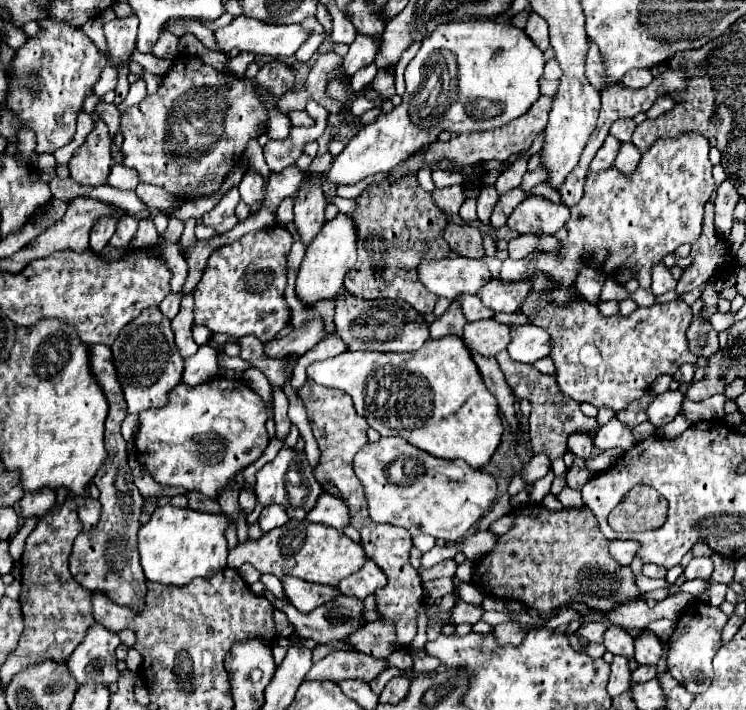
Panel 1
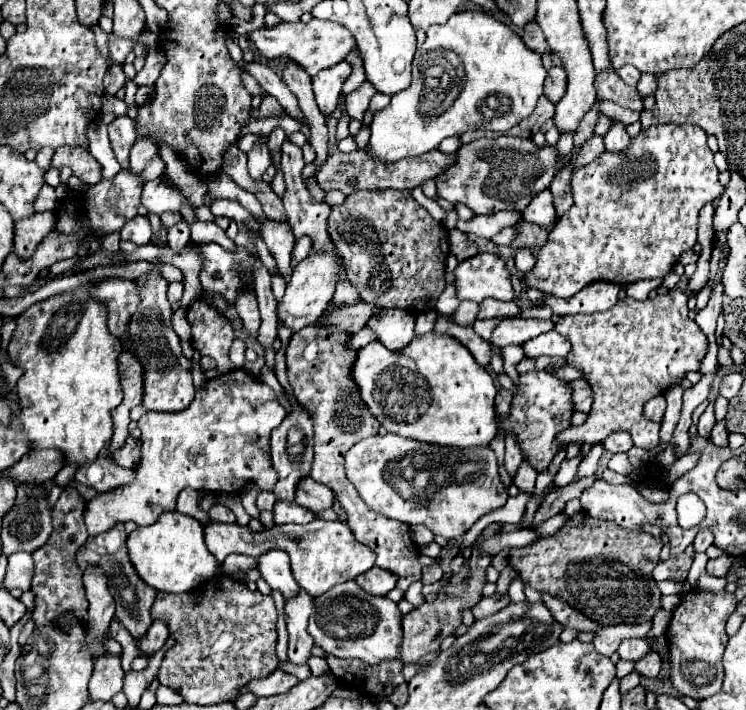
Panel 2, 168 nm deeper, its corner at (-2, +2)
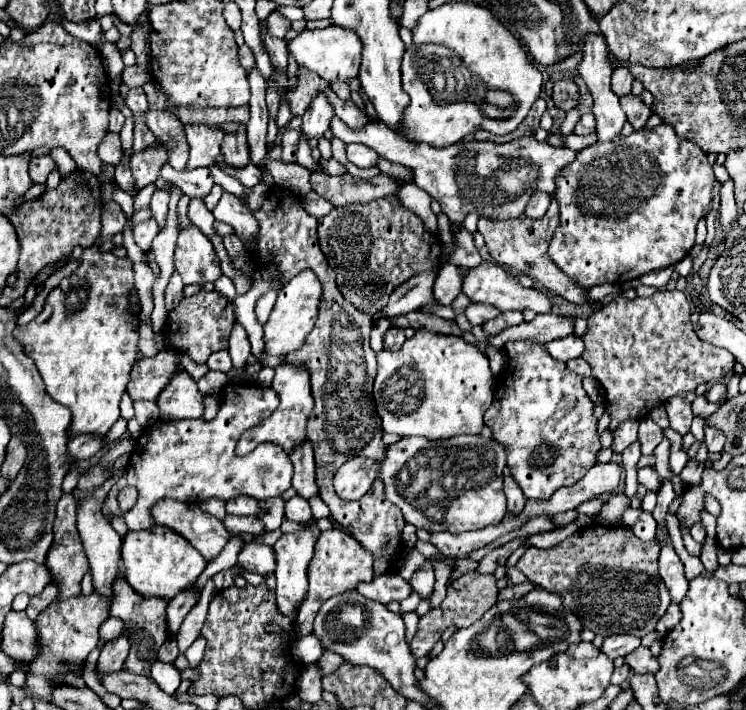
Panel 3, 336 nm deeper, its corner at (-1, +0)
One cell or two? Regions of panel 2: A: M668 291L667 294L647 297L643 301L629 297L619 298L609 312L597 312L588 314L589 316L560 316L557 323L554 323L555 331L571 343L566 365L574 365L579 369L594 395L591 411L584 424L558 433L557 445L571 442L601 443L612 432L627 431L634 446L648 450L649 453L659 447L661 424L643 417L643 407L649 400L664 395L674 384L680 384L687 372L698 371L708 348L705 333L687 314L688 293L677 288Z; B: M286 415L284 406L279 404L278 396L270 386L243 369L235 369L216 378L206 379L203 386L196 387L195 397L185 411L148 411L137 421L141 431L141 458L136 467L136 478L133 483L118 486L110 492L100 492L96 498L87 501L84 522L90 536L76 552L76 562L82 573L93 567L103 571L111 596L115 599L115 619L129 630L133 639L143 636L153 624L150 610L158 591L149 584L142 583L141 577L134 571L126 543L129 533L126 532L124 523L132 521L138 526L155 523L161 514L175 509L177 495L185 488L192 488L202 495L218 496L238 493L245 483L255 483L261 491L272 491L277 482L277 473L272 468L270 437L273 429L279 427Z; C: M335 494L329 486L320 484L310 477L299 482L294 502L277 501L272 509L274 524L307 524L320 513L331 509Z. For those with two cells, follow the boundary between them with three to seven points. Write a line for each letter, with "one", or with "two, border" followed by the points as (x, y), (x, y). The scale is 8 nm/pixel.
A: one
B: two, border (123, 523), (118, 521), (108, 529), (90, 536)
C: two, border (294, 501), (302, 507), (309, 509), (316, 516)

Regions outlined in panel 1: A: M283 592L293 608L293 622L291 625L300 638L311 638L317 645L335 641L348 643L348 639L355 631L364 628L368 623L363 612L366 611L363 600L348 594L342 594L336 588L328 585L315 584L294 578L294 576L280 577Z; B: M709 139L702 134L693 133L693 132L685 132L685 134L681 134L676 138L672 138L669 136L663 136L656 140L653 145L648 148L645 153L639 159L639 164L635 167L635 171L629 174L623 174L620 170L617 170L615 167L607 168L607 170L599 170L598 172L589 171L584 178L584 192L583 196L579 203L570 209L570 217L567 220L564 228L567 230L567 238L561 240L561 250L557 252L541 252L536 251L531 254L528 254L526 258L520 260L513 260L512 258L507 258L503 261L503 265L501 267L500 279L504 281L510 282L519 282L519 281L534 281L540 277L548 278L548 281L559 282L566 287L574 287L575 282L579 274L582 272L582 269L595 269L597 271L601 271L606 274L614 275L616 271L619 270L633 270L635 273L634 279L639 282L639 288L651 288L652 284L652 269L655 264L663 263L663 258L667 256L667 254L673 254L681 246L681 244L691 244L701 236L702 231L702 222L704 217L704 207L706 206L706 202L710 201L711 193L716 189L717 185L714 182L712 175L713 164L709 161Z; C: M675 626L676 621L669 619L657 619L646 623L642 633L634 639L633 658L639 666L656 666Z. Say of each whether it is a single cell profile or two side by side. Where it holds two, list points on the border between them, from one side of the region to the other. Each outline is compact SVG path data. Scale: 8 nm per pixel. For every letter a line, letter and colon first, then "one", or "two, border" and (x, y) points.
A: two, border (337, 590), (336, 594), (328, 601), (311, 611), (303, 613), (295, 609)
B: one
C: two, border (644, 629), (648, 629), (665, 645)

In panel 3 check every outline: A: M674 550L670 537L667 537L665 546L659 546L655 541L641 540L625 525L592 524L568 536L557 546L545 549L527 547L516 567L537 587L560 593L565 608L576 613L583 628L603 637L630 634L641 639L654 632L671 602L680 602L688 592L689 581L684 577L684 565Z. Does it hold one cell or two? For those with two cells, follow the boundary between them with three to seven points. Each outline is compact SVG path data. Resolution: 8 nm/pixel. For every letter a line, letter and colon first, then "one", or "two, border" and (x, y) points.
A: two, border (661, 546), (657, 558), (658, 572), (671, 601)

